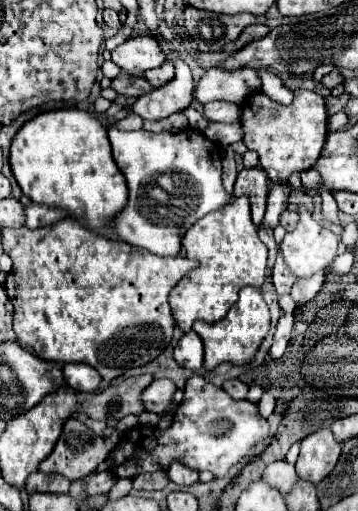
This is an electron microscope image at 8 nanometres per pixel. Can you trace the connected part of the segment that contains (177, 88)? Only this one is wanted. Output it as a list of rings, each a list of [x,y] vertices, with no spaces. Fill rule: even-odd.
[[[159,41],[159,45],[165,51],[167,61],[175,63],[175,77],[165,87],[159,87],[149,95],[141,95],[133,105],[129,105],[129,109],[141,115],[143,119],[165,119],[173,113],[187,109],[193,101],[195,83],[193,83],[187,63],[175,59],[169,53],[169,43]]]

